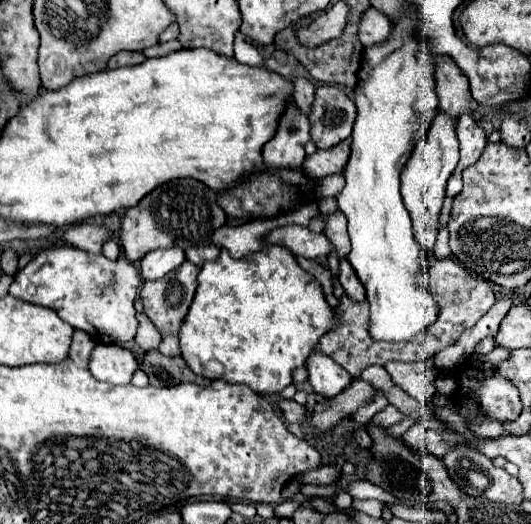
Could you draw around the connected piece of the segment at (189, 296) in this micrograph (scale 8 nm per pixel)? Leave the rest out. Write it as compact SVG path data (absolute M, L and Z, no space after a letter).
M185 261L179 269L167 273L163 279L143 283L141 299L143 299L143 305L145 305L145 315L155 323L155 327L159 329L159 333L163 337L179 333L179 327L181 327L181 323L183 323L185 315L187 315L187 309L189 309L189 305L191 305L191 301L195 297L197 275L199 275L199 267Z

